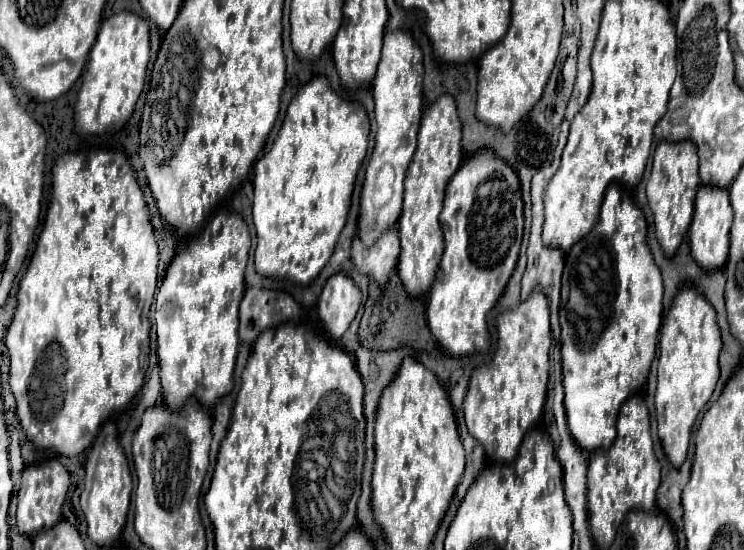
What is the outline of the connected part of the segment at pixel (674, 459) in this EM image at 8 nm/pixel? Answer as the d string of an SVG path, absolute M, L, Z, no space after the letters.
M683 286L669 310L669 314L663 320L661 336L659 336L659 382L655 390L655 410L657 410L657 432L661 446L667 454L669 464L677 468L677 464L685 462L687 448L689 448L689 436L691 428L695 424L697 414L701 408L709 402L715 384L719 380L719 350L721 350L721 334L715 322L715 310L713 306L695 290Z

